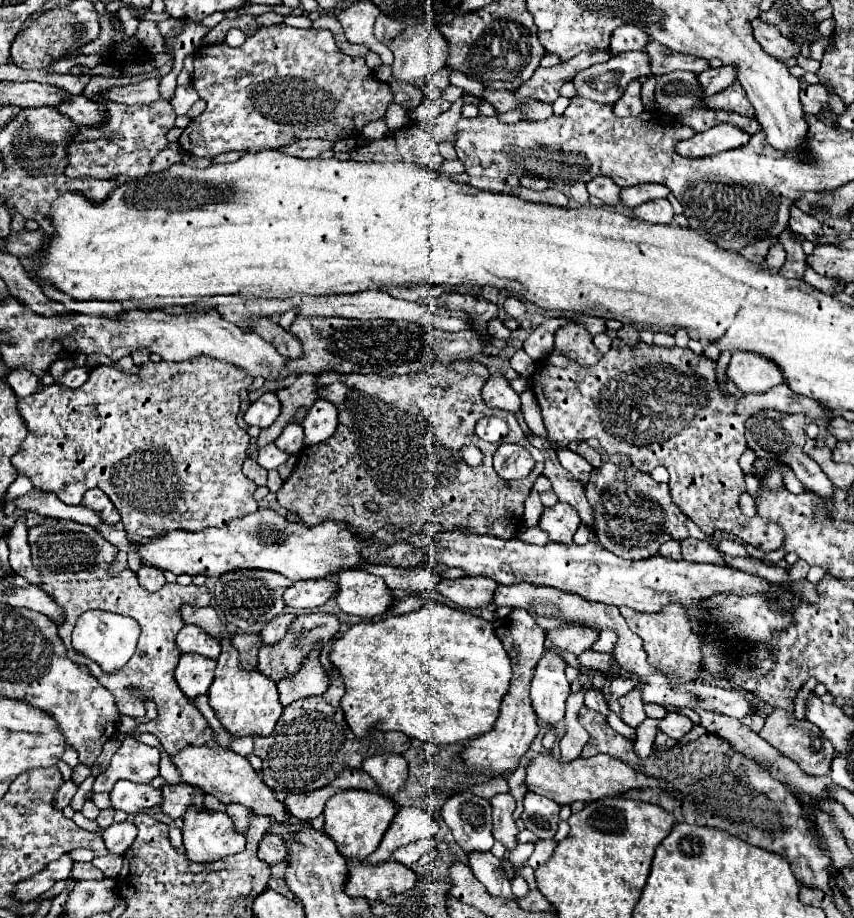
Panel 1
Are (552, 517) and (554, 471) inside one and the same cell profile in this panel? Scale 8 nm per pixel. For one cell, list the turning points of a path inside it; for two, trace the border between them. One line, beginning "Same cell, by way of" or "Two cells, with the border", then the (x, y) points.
Two cells, with the border (558, 501), (570, 504), (576, 510), (576, 513), (579, 513), (581, 524)

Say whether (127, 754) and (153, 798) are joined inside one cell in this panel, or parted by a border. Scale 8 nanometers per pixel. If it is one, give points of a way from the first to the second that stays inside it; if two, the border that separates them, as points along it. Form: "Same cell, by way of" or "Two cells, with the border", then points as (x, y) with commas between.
Two cells, with the border (110, 793), (113, 791), (115, 784), (123, 780), (128, 780), (129, 782), (136, 782), (140, 785), (150, 784)

